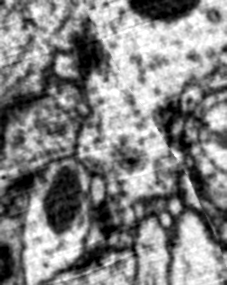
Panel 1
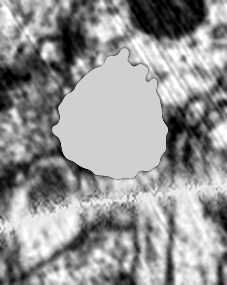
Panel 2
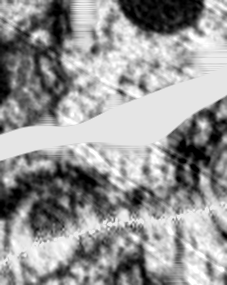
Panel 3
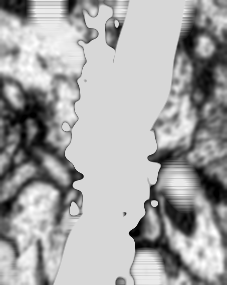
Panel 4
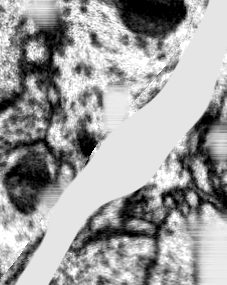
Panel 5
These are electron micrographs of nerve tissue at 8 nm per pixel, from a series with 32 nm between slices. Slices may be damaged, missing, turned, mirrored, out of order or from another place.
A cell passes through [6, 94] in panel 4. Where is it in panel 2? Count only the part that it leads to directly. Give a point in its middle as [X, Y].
[195, 113]

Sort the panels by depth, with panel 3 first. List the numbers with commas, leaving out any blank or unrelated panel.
3, 4, 2, 1, 5

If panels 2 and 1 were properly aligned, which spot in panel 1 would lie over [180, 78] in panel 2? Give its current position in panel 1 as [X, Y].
[176, 64]

